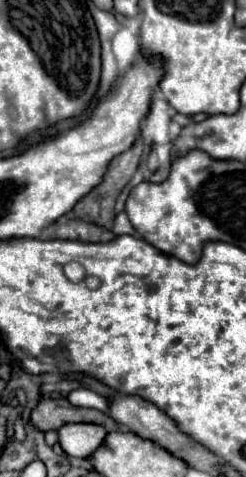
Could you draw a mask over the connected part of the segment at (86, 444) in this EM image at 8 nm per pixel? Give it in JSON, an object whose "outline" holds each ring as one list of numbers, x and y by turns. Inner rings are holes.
{"outline":[[63,424,57,434,61,448,77,458,91,456,107,436,105,428,99,424]]}

